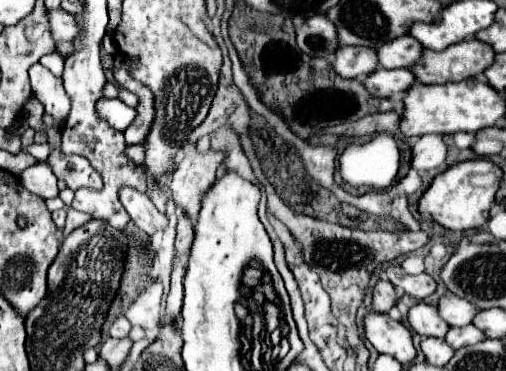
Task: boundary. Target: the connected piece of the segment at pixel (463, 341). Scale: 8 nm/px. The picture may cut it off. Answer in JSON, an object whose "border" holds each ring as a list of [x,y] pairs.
{"border":[[[465,325],[465,327],[451,327],[445,339],[447,339],[447,343],[451,343],[453,349],[461,349],[461,347],[483,341],[485,335],[475,325]]]}

